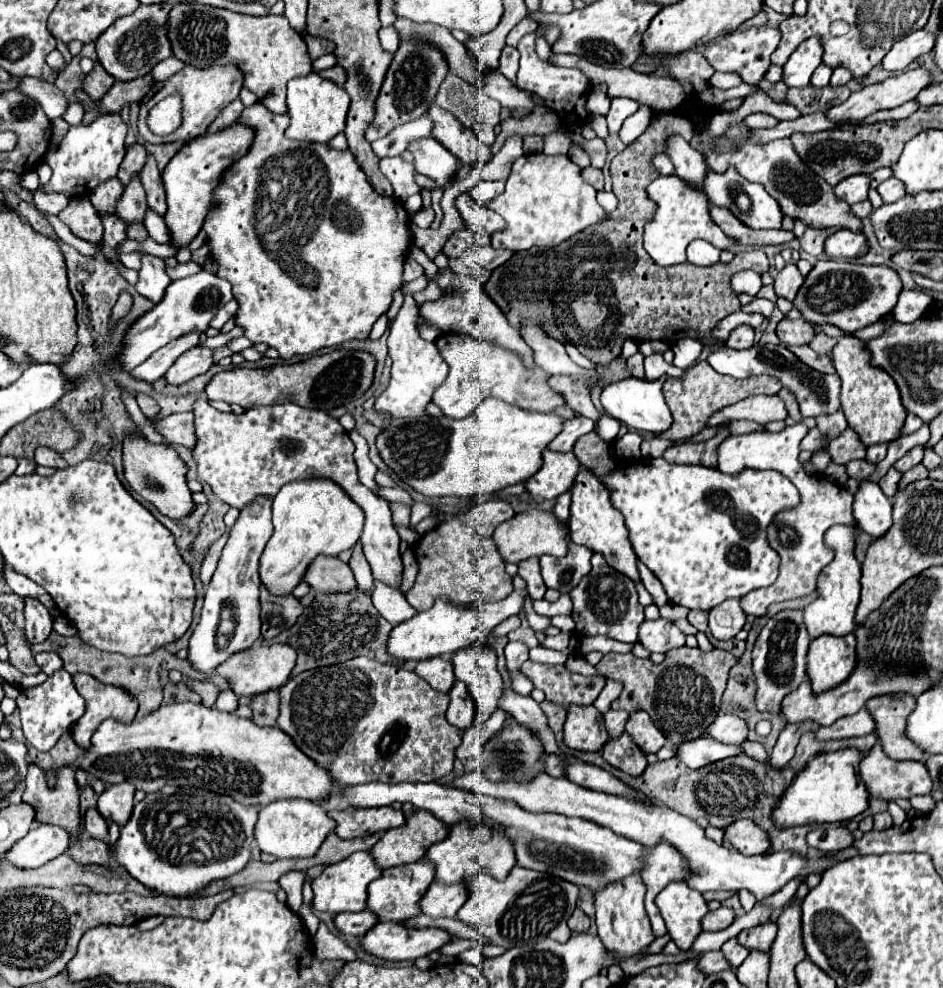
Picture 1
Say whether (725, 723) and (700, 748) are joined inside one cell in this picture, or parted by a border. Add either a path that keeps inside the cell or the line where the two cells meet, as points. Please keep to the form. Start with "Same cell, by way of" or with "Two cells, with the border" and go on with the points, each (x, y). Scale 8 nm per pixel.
Two cells, with the border (706, 736), (706, 738), (715, 739), (715, 741), (718, 741), (719, 743), (742, 746)

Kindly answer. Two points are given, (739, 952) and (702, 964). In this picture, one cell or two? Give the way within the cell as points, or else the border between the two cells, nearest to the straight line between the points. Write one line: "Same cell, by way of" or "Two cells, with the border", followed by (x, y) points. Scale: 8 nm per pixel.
Two cells, with the border (720, 950), (722, 951), (722, 954), (724, 955), (726, 962), (729, 962), (729, 965), (732, 968)

